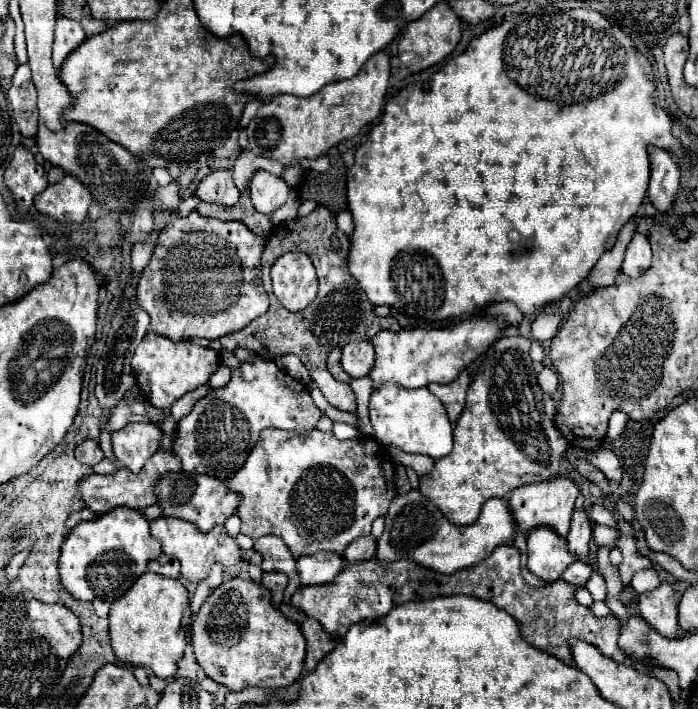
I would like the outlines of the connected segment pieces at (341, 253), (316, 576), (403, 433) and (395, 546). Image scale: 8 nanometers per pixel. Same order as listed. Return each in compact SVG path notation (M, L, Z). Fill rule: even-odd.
M325 207L313 209L311 215L307 215L307 217L297 217L297 219L291 219L287 223L273 227L273 231L269 233L269 239L265 243L265 251L261 255L263 287L269 295L271 307L265 315L251 321L245 329L221 337L219 341L221 341L223 349L235 351L237 347L245 347L261 359L271 359L271 353L273 355L293 353L305 363L307 369L317 369L317 367L325 367L325 361L333 349L333 343L337 347L343 347L345 343L351 343L351 341L373 339L375 333L379 333L383 329L401 331L401 325L397 323L395 317L373 315L373 311L371 311L373 305L365 299L361 287L347 271L347 251L349 251L349 237L337 229L335 217ZM287 251L307 253L311 257L311 261L317 269L317 277L319 277L319 293L317 293L315 301L299 313L287 311L275 299L275 295L271 291L269 269L275 263L275 259Z
M315 553L297 559L297 571L303 585L321 585L335 581L343 567L345 559L343 555L337 557L337 553Z
M387 383L371 395L369 417L375 431L375 439L385 447L397 447L405 453L421 453L431 459L447 455L453 447L453 427L447 419L443 403L427 389L403 389Z
M411 489L409 493L397 495L391 501L385 517L385 531L377 541L377 559L385 563L407 557L423 567L431 567L449 575L483 561L497 545L509 543L515 533L517 525L513 525L513 515L509 513L505 499L485 501L479 519L471 525L453 525L423 493L419 493L419 489Z

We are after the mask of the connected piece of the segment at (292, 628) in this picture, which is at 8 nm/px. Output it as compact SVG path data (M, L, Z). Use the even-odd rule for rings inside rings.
M251 579L223 581L201 605L193 619L193 651L203 671L231 691L247 687L281 689L303 671L305 637L299 623L287 619L271 601L267 589Z

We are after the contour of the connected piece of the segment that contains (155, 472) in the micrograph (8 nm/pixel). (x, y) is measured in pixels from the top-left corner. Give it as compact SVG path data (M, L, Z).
M159 449L143 467L141 473L129 473L129 469L119 469L113 475L89 475L85 479L81 479L79 485L79 493L81 499L85 503L85 507L89 507L95 513L105 513L111 511L115 507L133 507L133 509L141 509L147 505L155 503L155 493L153 493L153 485L157 481L159 475L163 473L171 473L171 471L181 471L181 463L171 455L171 451L163 451Z

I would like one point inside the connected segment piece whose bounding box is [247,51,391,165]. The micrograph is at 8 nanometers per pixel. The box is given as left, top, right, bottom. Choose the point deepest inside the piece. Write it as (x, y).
(288, 126)

